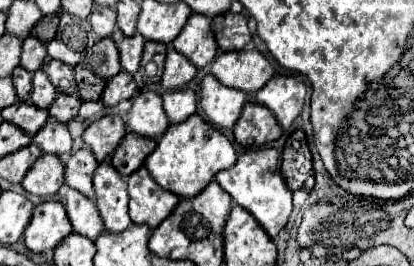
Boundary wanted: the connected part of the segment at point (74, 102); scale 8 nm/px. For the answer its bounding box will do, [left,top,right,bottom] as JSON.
[48,94,82,122]

